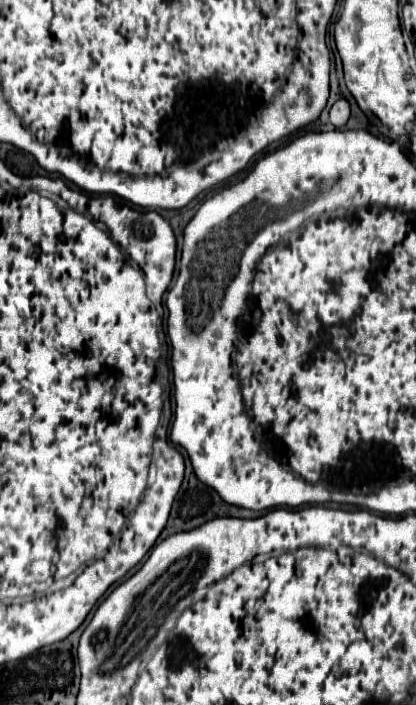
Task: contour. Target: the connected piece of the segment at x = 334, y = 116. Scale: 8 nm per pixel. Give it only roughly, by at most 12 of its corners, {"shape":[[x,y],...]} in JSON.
{"shape":[[336,100],[330,108],[330,122],[342,128],[350,118],[350,104]]}

